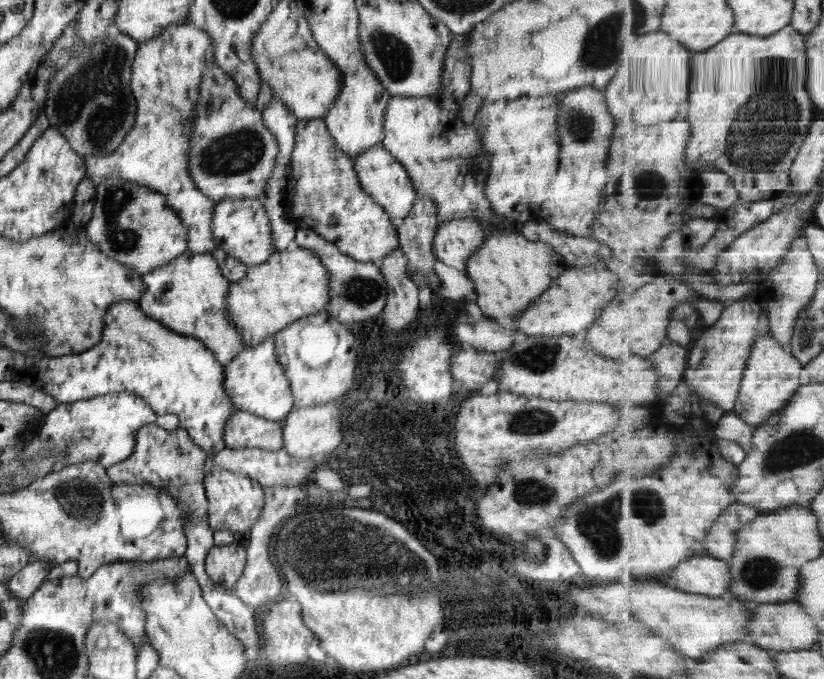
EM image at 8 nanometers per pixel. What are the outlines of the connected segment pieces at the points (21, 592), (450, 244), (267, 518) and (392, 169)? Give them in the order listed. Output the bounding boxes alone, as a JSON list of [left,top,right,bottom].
[[6,560,52,601],[431,218,485,275],[233,486,305,613],[352,145,417,221]]

